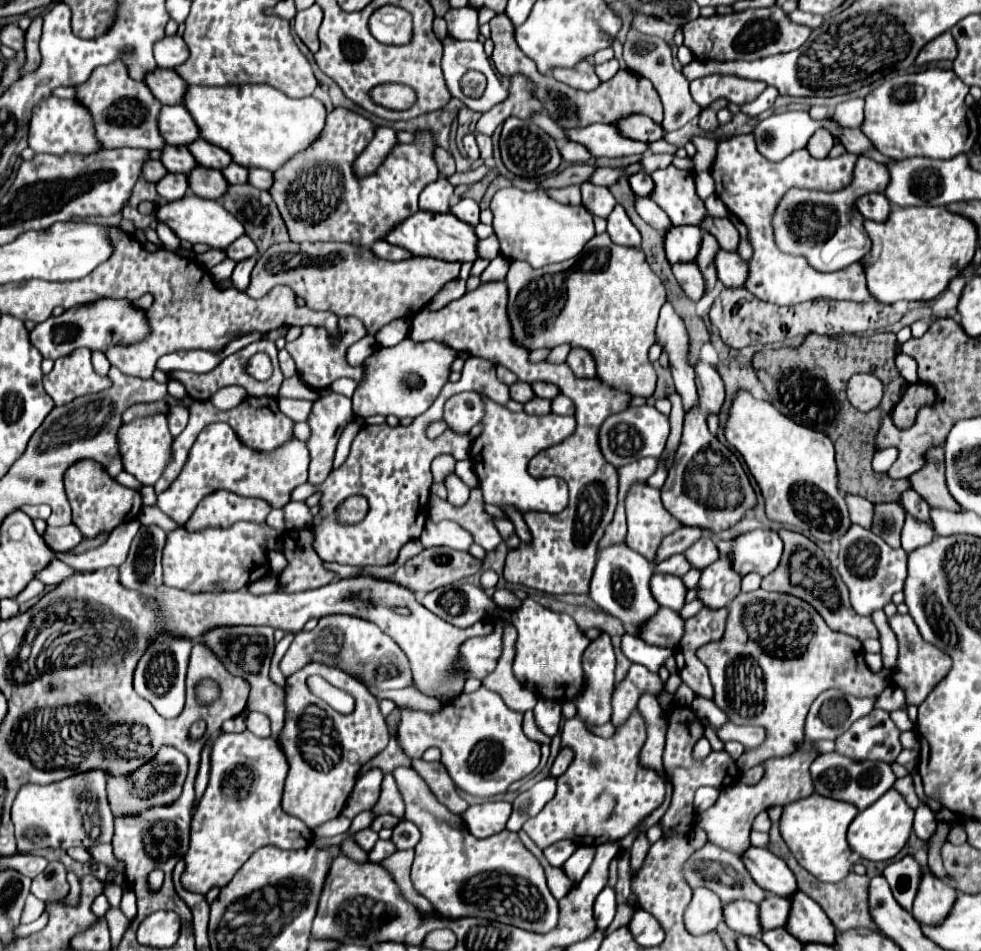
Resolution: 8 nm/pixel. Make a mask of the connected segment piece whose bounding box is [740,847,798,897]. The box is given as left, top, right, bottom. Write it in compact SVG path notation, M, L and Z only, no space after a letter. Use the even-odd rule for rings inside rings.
M750 847L742 853L742 863L764 891L780 897L790 897L798 887L788 865L764 847Z

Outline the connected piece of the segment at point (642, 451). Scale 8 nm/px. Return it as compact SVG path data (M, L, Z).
M642 405L642 407L628 407L620 413L610 415L598 431L598 445L600 451L604 455L604 459L614 465L614 467L622 467L626 463L632 463L636 459L642 457L660 457L664 447L666 447L666 439L670 433L670 421L656 411L652 405Z

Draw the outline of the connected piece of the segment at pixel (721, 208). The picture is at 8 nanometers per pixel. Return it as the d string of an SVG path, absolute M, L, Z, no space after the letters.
M710 195L710 197L704 201L704 205L706 205L706 211L708 211L710 217L728 217L726 205L724 205L716 195Z

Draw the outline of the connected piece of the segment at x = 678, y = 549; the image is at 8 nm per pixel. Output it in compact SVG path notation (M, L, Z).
M680 527L676 529L674 533L670 533L668 537L662 539L660 547L658 547L658 553L654 557L654 565L658 565L660 561L676 555L676 553L684 553L690 545L694 545L704 533L700 529L686 529L686 527Z

